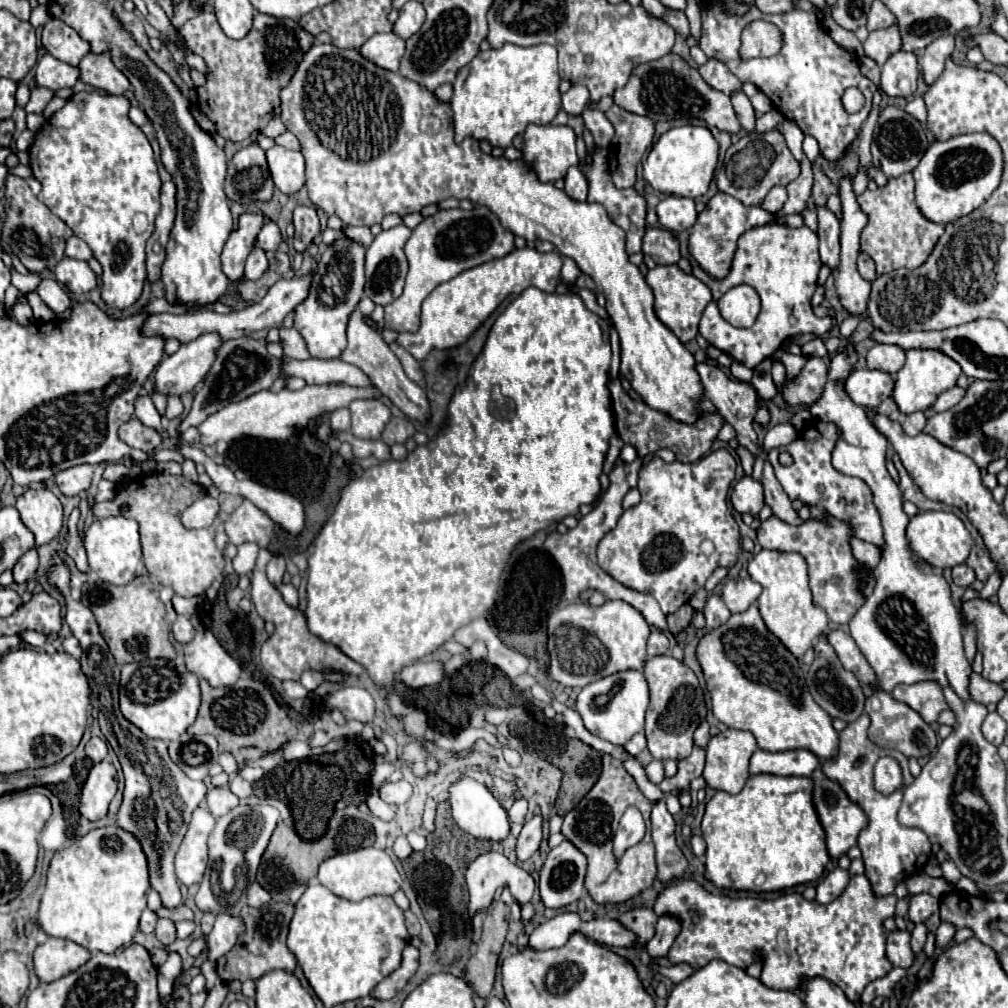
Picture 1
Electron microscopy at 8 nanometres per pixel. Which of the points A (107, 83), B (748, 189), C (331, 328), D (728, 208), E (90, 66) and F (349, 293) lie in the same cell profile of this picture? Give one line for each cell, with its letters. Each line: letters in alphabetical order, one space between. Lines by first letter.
A E
B
C F
D

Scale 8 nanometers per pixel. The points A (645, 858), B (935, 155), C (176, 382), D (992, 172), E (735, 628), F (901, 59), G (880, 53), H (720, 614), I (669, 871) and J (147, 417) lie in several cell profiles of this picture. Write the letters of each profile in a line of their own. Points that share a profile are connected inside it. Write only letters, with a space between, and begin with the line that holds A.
A
B D
C
E
F
G
H
I
J

